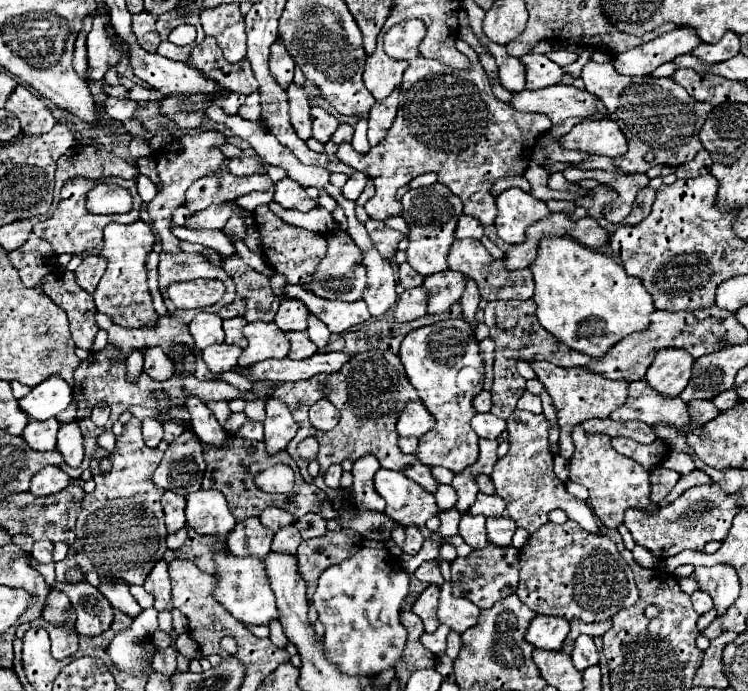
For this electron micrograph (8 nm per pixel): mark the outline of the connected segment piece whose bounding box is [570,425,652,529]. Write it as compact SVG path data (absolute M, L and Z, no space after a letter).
M576 425L572 439L576 451L570 459L570 481L580 483L590 491L588 505L604 527L616 529L622 523L624 511L628 507L648 507L652 503L648 471L638 461L626 455L618 455L614 447L610 447L608 435L588 435L580 425Z

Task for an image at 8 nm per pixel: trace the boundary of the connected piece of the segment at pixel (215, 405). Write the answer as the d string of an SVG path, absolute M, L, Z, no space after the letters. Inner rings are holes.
M208 401L207 405L220 425L224 425L224 423L230 419L232 411L230 411L230 407L228 407L228 401Z

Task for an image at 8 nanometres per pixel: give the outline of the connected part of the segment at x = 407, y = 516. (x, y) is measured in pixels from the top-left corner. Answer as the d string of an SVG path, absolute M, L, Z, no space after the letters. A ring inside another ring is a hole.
M378 469L376 477L374 477L374 487L376 491L380 493L380 497L384 497L386 501L386 515L390 515L396 523L404 525L404 527L418 527L420 533L424 535L424 539L434 539L434 541L440 541L442 543L453 544L457 551L458 557L467 557L473 550L460 535L455 535L449 538L442 538L436 531L430 531L426 529L426 521L434 515L438 515L438 505L436 505L436 499L434 495L430 495L430 491L422 489L422 485L414 483L412 479L406 479L404 471L390 471L390 469Z

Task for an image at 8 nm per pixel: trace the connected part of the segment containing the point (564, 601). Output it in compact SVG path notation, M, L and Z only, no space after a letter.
M546 523L520 549L520 585L516 595L540 615L562 617L566 621L582 619L584 623L612 619L620 609L634 607L638 589L628 563L616 545L604 537L586 533L578 523Z

